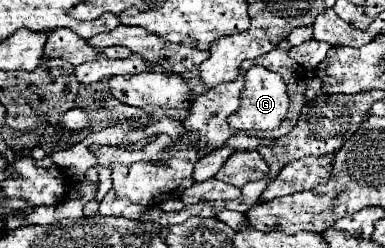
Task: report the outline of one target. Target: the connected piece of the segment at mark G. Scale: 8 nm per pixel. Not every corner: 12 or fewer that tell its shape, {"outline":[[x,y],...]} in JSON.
{"outline":[[257,65],[245,73],[239,131],[271,131],[287,117],[283,77]]}

